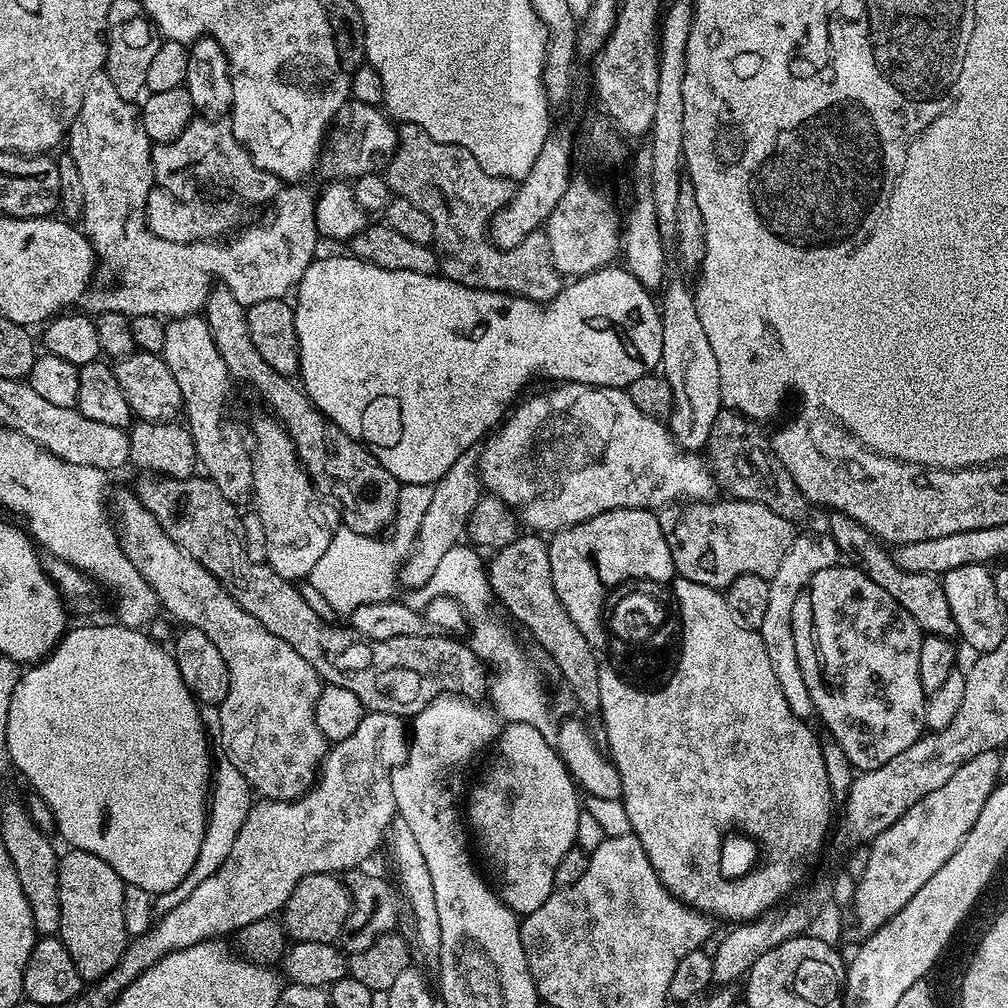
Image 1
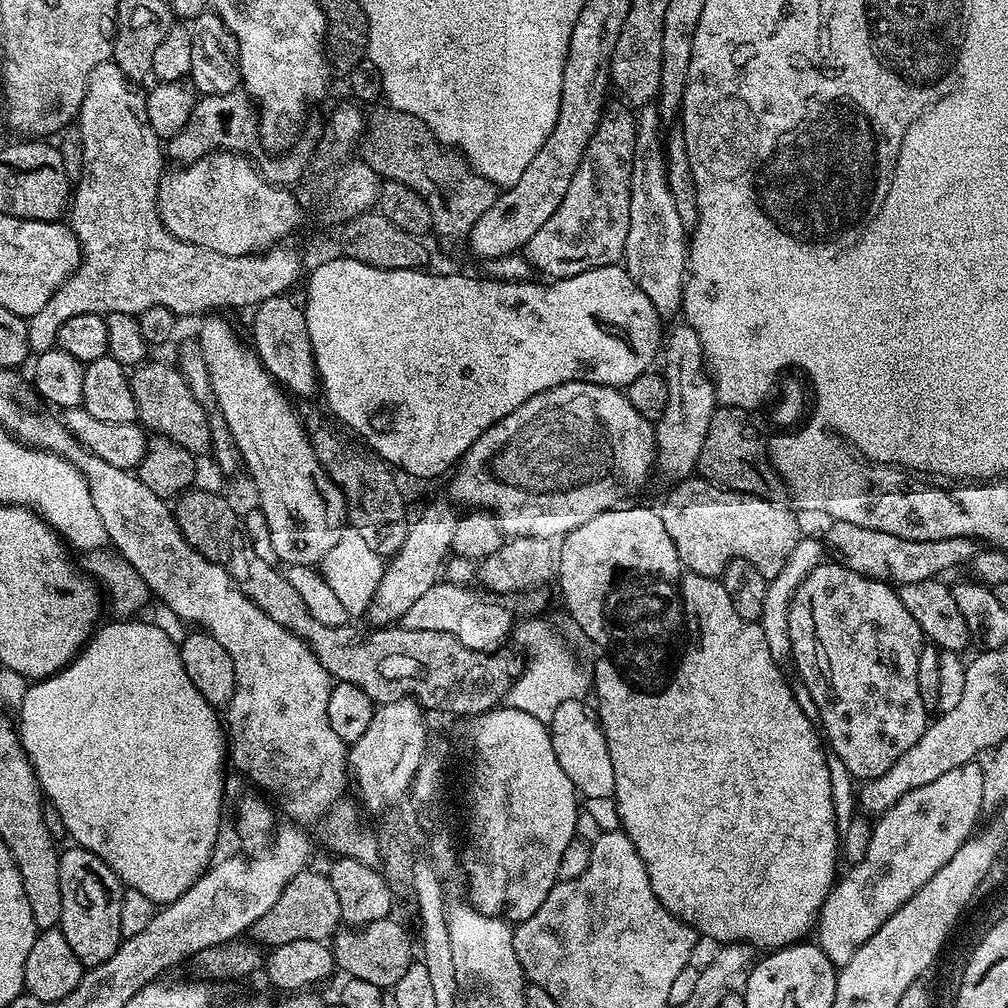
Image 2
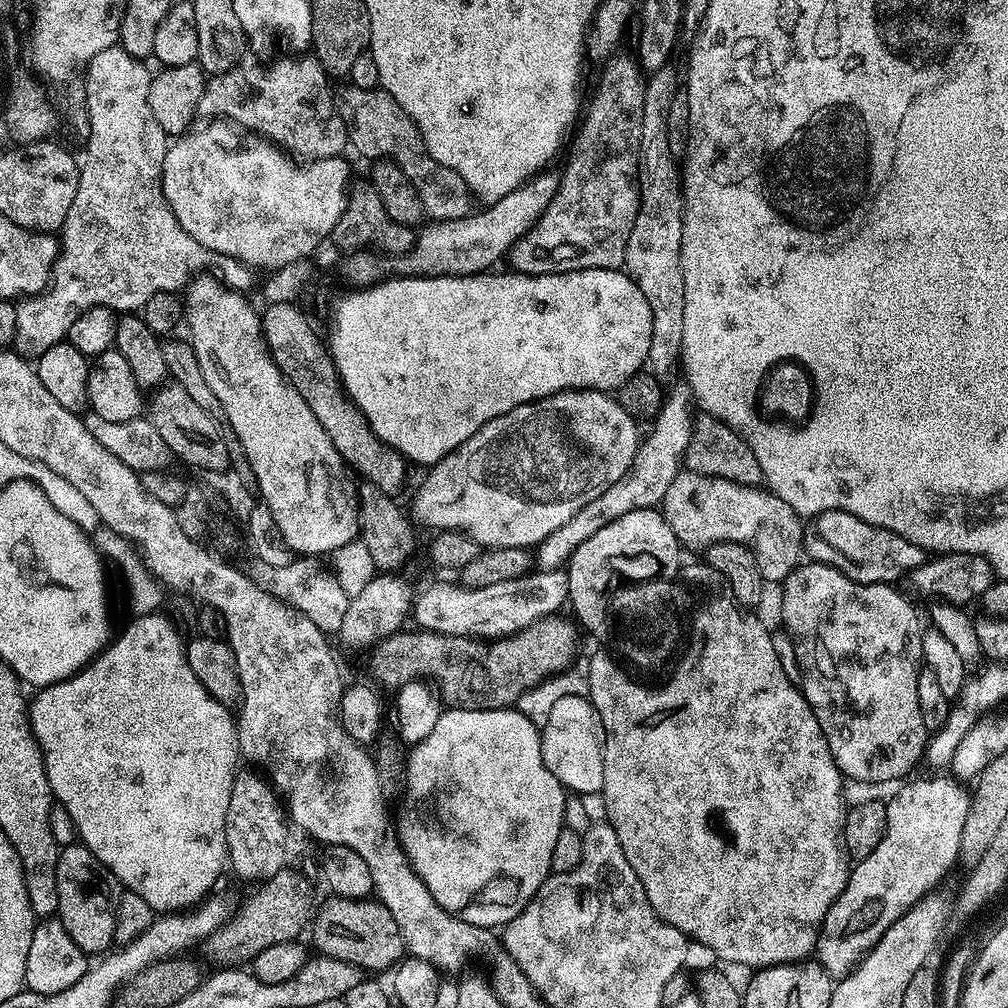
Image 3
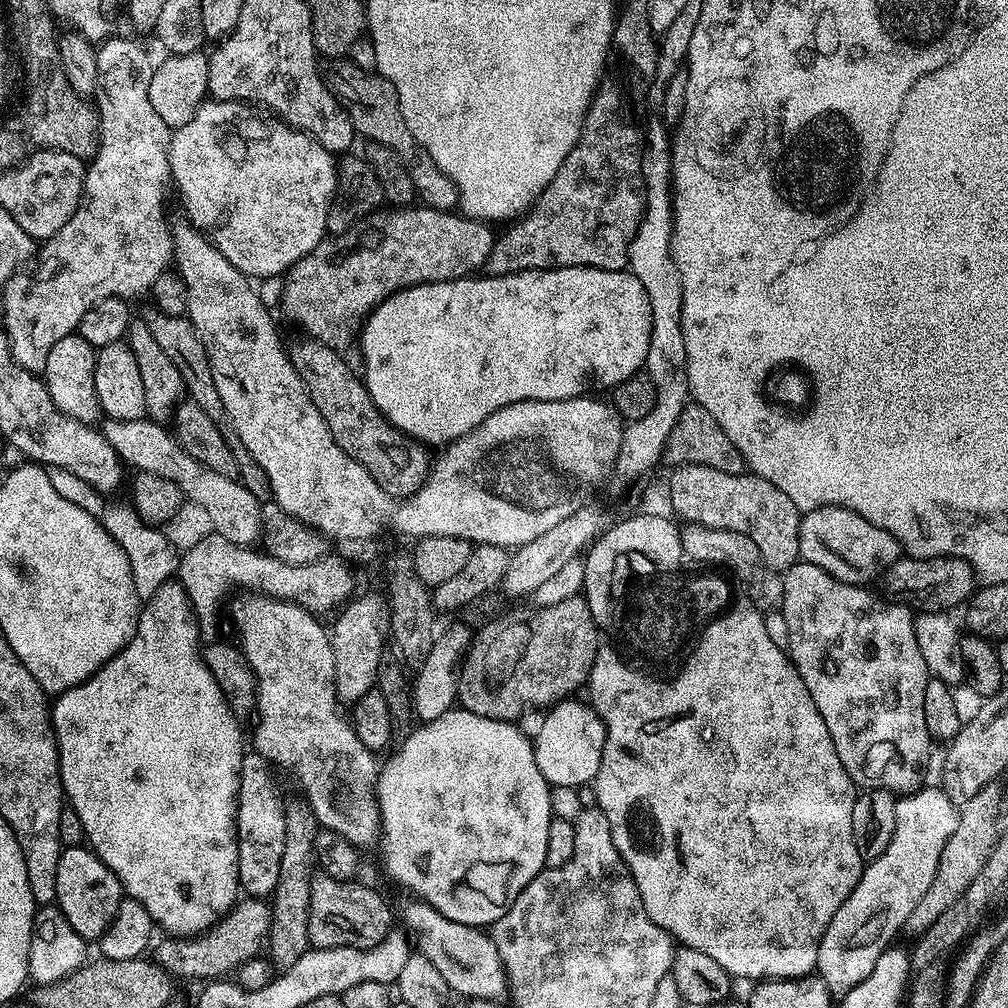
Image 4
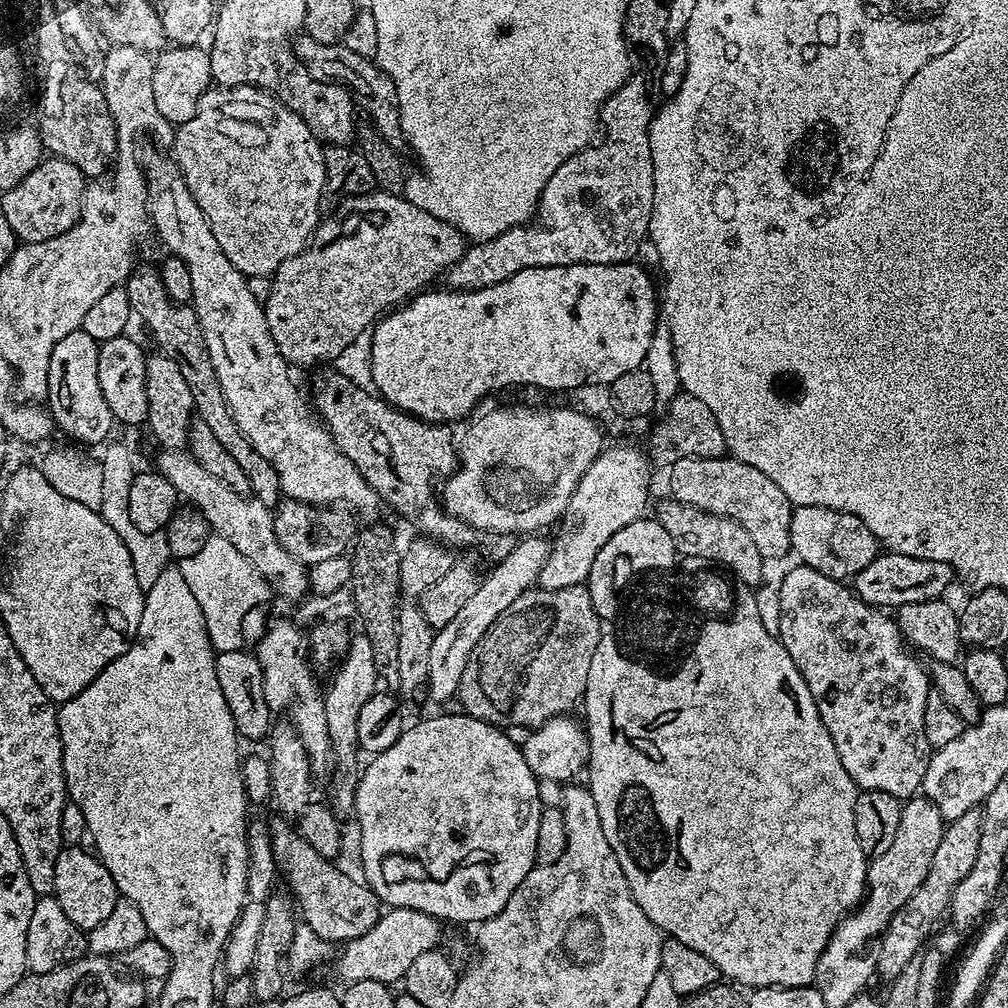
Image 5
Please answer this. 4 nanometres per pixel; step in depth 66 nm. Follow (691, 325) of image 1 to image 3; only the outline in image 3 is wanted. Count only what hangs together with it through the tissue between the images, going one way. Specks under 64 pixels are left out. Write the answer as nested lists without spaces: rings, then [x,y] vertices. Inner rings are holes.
[[[687,383],[675,384],[671,385],[673,388],[667,389],[664,405],[656,419],[651,421],[649,428],[652,429],[641,439],[631,470],[614,486],[610,486],[606,494],[594,498],[594,502],[590,502],[578,515],[570,518],[570,522],[558,526],[554,534],[550,534],[539,544],[534,552],[534,564],[537,569],[545,568],[548,571],[545,573],[548,574],[555,573],[552,572],[555,568],[563,569],[574,550],[582,542],[586,542],[590,534],[598,534],[602,526],[614,522],[614,518],[622,518],[622,514],[630,514],[634,510],[646,510],[663,505],[666,490],[670,490],[670,482],[674,482],[674,478],[684,468],[684,455],[690,446],[694,423],[693,392]]]

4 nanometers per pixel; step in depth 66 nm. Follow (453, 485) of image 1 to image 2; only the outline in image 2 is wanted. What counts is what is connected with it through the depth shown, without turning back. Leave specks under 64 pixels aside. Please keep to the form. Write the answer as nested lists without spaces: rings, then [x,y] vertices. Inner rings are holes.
[[[436,500],[421,510],[420,517],[417,520],[415,517],[409,523],[406,542],[402,542],[395,556],[385,563],[378,590],[368,603],[366,611],[366,616],[373,620],[373,625],[390,626],[398,622],[406,614],[406,610],[410,610],[410,606],[414,606],[414,602],[418,602],[418,598],[422,598],[422,594],[426,594],[426,590],[430,590],[430,586],[441,579],[452,552],[458,519],[458,512],[455,512],[457,509],[445,500]]]

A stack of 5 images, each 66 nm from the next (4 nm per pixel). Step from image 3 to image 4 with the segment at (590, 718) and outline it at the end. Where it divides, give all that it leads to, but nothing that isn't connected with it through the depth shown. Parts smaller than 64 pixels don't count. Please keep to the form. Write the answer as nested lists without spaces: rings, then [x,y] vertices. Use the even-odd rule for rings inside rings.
[[[576,698],[557,701],[547,711],[549,713],[533,737],[534,758],[549,785],[582,788],[586,783],[593,783],[600,772],[605,744],[604,723],[591,705],[584,704]]]

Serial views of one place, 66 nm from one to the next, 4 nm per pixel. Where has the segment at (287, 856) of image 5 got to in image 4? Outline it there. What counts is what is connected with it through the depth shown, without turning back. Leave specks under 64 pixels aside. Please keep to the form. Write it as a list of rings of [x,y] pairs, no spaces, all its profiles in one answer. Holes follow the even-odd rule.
[[[325,874],[313,879],[309,900],[308,942],[312,948],[356,947],[372,949],[394,928],[392,908],[380,892],[352,880],[336,880]],[[339,924],[364,924],[364,928],[336,928]]]

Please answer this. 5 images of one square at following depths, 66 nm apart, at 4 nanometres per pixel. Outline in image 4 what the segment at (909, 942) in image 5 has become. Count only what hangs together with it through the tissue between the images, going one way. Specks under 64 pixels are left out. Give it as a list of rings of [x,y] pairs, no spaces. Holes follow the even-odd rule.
[[[993,782],[982,786],[974,798],[970,798],[965,804],[959,805],[958,826],[954,826],[954,834],[946,842],[942,850],[942,858],[938,862],[938,870],[934,874],[934,882],[930,882],[930,888],[926,894],[922,894],[922,902],[914,906],[910,914],[906,928],[913,934],[921,934],[941,917],[950,905],[958,902],[963,892],[970,886],[979,872],[986,866],[987,859],[995,848],[1000,822],[1000,788],[999,783]]]

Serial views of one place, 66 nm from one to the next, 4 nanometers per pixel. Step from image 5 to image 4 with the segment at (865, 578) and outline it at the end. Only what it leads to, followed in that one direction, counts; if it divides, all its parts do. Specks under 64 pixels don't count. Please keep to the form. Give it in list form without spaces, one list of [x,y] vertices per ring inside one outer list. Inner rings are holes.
[[[935,556],[925,560],[901,558],[888,565],[882,573],[883,595],[897,603],[906,604],[913,610],[944,612],[965,603],[978,587],[976,571],[957,556]]]

